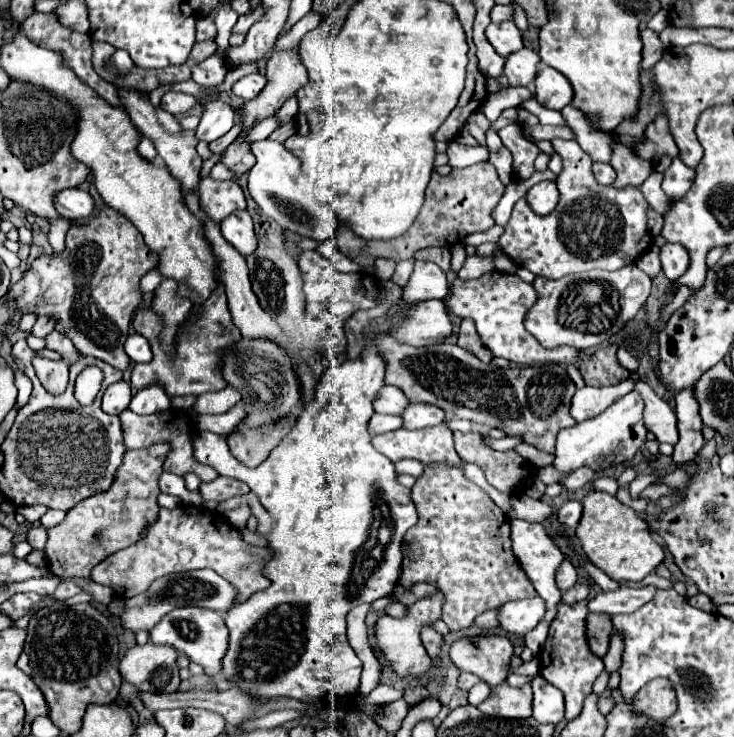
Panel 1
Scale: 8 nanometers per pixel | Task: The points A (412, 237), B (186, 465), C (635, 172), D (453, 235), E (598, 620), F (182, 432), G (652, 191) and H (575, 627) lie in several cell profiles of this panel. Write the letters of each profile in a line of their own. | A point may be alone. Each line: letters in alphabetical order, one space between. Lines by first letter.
A D
B F
C
E
G
H

